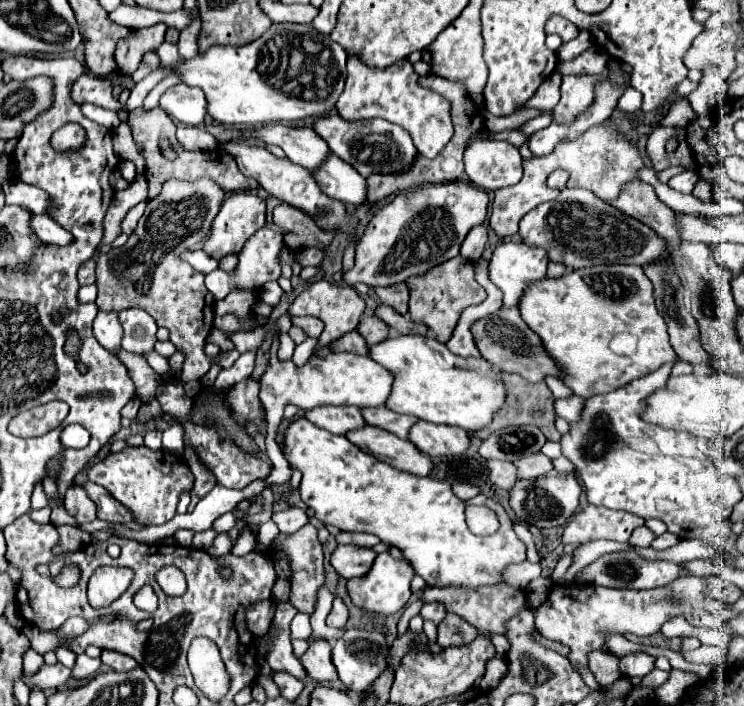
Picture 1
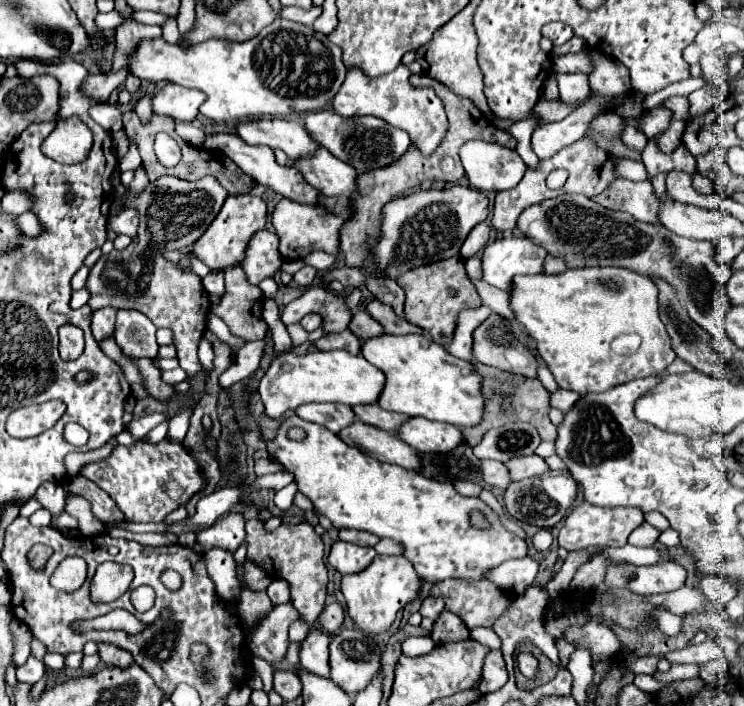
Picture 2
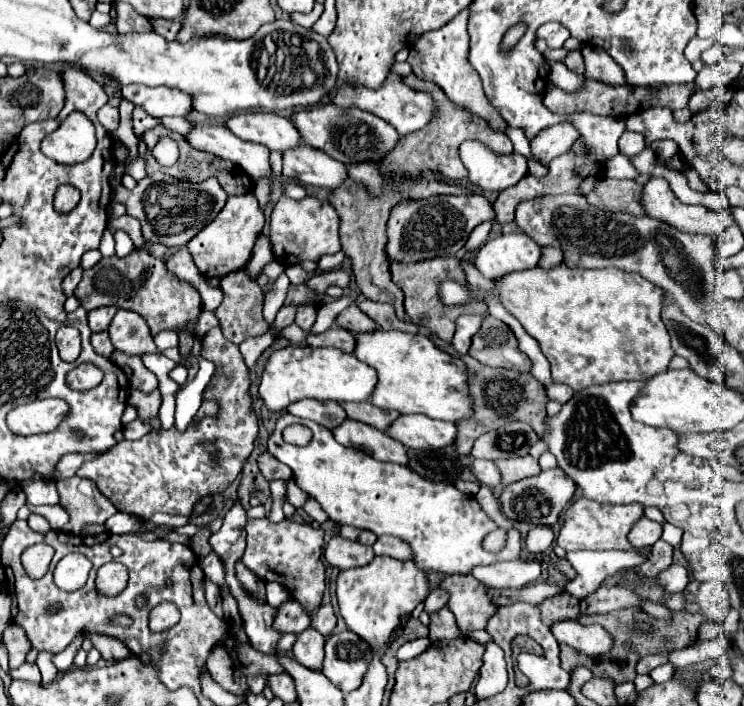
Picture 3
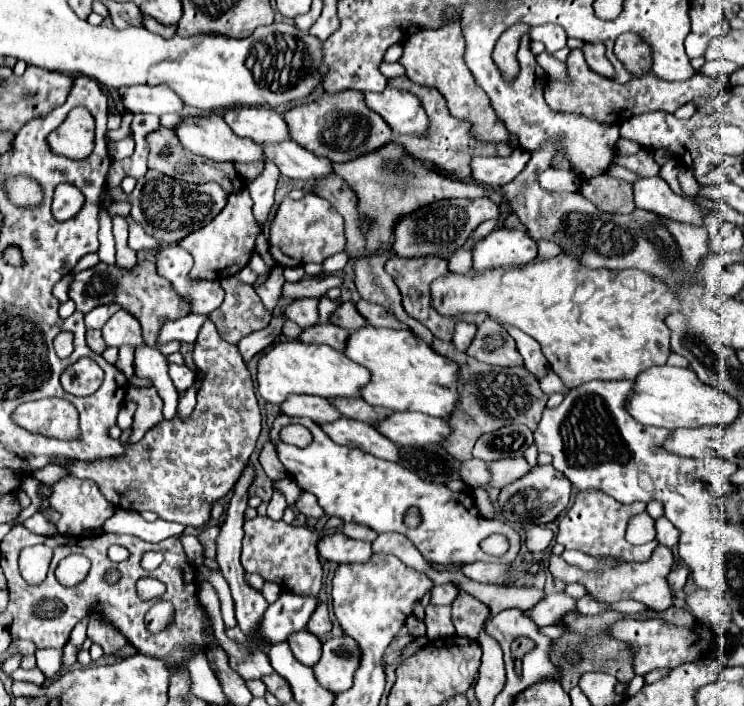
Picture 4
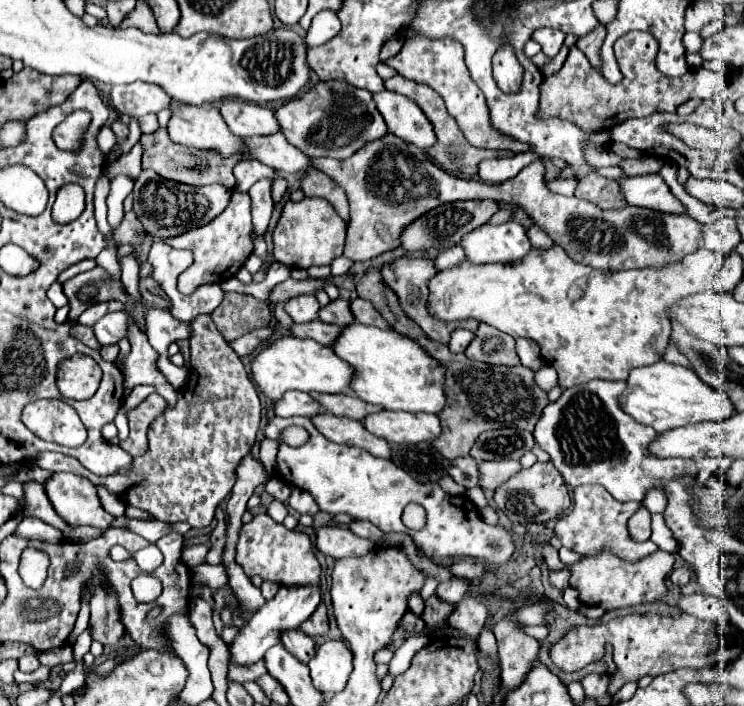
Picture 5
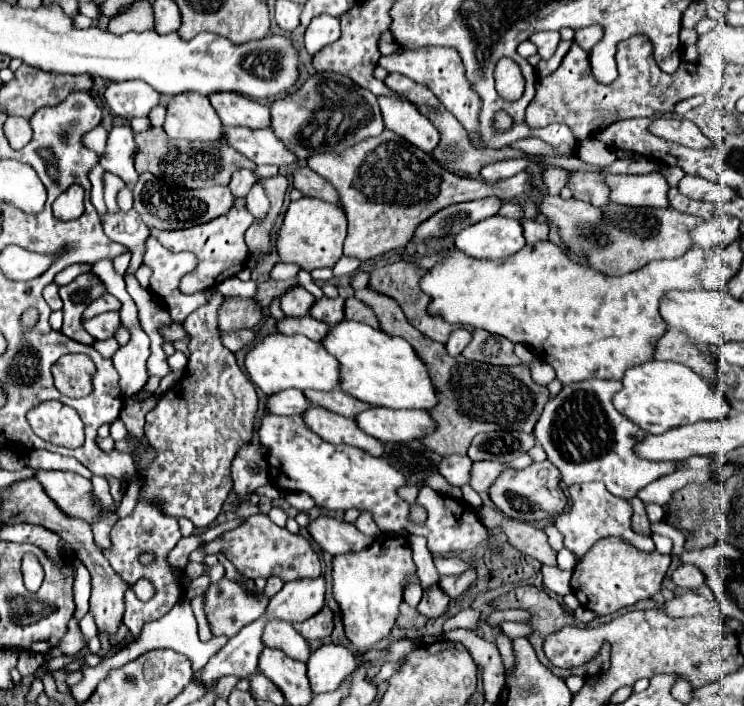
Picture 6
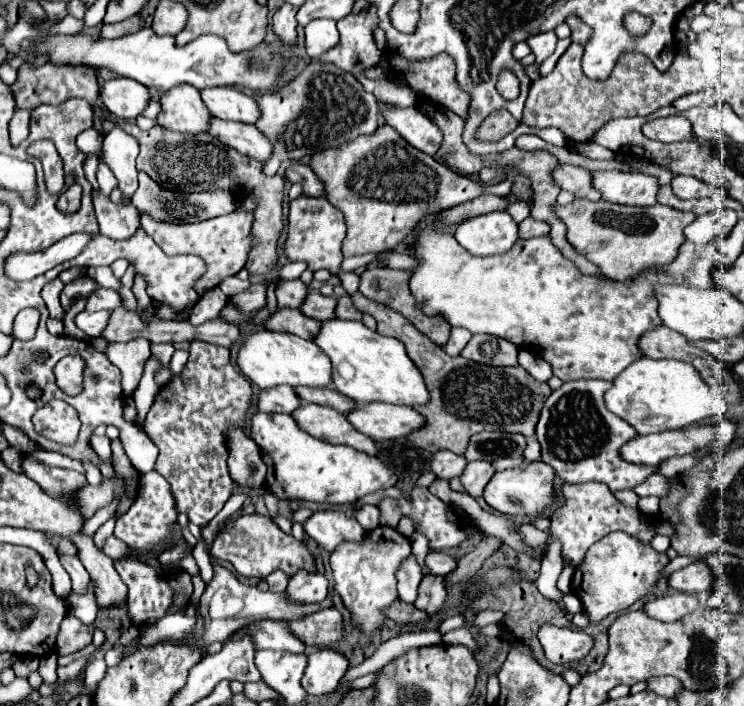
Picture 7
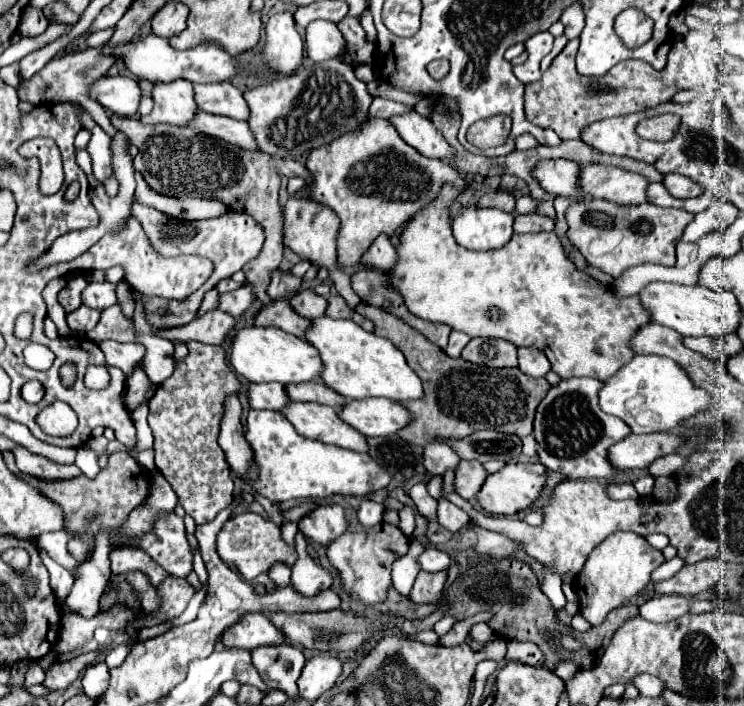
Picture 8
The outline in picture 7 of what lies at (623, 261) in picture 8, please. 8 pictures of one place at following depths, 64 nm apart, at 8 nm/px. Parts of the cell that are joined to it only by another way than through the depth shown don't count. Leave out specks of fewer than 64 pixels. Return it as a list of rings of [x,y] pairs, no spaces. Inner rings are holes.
[[[578,198],[572,204],[556,206],[554,210],[568,228],[568,242],[590,262],[594,262],[610,280],[626,280],[646,266],[670,264],[676,258],[680,244],[684,242],[682,230],[696,218],[692,212],[682,212],[660,204],[638,208],[604,200],[590,202]]]

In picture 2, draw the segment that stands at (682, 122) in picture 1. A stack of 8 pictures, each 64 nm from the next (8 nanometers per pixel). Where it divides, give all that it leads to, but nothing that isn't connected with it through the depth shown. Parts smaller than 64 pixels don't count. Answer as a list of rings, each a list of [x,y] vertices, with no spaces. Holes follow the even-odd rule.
[[[672,96],[672,98],[668,98],[664,102],[664,106],[668,110],[672,110],[676,118],[682,118],[682,120],[688,120],[690,118],[688,116],[688,98],[686,96]]]

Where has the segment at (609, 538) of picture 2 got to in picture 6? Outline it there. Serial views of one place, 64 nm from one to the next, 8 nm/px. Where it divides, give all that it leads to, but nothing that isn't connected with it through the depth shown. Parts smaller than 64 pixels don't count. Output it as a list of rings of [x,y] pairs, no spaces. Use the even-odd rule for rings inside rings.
[[[590,482],[590,484],[574,484],[568,488],[570,506],[566,512],[560,512],[554,520],[558,532],[564,536],[564,548],[568,548],[576,558],[582,558],[600,538],[604,536],[622,536],[630,544],[634,544],[642,552],[653,551],[653,541],[650,536],[640,536],[632,530],[632,512],[626,500],[612,496],[604,484]]]

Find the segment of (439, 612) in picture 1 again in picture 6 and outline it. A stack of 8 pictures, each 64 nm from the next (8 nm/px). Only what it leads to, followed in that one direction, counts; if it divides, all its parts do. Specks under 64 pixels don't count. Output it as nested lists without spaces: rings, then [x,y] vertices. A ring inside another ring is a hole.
[[[468,560],[468,570],[458,574],[458,576],[442,576],[440,578],[440,588],[450,596],[450,598],[456,598],[460,596],[470,584],[472,580],[476,578],[476,562],[474,560]]]

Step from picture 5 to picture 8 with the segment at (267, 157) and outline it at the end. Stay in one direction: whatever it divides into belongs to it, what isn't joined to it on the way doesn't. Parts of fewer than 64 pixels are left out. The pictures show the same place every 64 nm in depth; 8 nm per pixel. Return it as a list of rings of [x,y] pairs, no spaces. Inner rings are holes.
[[[200,110],[200,112],[196,112],[196,120],[192,120],[192,124],[188,124],[188,128],[192,128],[194,132],[216,136],[220,140],[226,140],[226,142],[236,144],[246,150],[256,150],[256,142],[254,142],[254,136],[252,136],[248,124],[244,124],[240,120],[232,120],[228,116],[212,116],[212,114]]]

